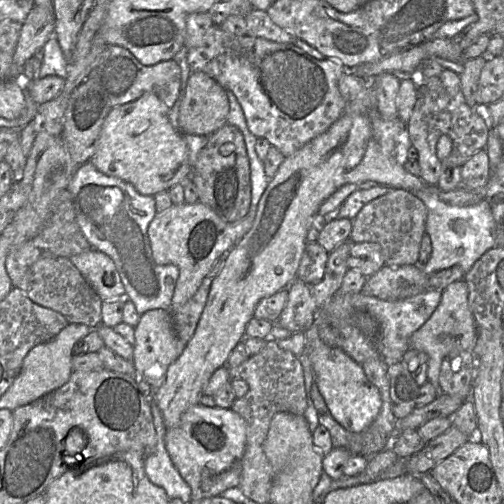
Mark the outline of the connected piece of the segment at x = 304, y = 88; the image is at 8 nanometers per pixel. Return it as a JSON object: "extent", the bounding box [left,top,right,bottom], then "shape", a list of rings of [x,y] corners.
{"extent":[187,24,348,157],"shape":[[[213,24],[200,46],[188,49],[187,62],[192,72],[204,72],[225,90],[231,91],[240,104],[249,131],[265,138],[284,157],[288,157],[313,138],[325,132],[347,110],[348,102],[338,90],[340,77],[348,70],[336,60],[316,59],[292,43],[278,43],[247,34],[237,36]]]}

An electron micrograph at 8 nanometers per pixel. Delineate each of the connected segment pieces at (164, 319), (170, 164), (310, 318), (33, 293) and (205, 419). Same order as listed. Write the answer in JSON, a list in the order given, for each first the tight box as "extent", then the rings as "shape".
[{"extent":[133,309,186,389],"shape":[[[153,309],[143,313],[134,328],[134,337],[133,366],[136,375],[152,388],[158,389],[165,381],[168,367],[179,358],[186,345],[174,331],[170,310]]]},{"extent":[88,92,191,196],"shape":[[[150,92],[111,108],[101,127],[96,149],[88,161],[101,173],[130,183],[142,195],[153,196],[185,178],[191,178],[186,142],[181,131],[170,124],[167,114],[168,108]]]},{"extent":[277,278,316,333],"shape":[[[296,278],[288,289],[288,300],[277,323],[292,333],[306,332],[314,323],[316,301],[311,293],[311,285]]]},{"extent":[17,257,102,331],"shape":[[[43,257],[26,271],[17,287],[34,303],[62,314],[69,324],[83,324],[96,331],[101,324],[102,300],[83,278],[70,258]]]},{"extent":[164,403,246,500],"shape":[[[200,403],[190,406],[179,423],[166,430],[164,444],[173,465],[191,489],[191,500],[219,496],[229,488],[238,487],[246,444],[246,422],[231,408],[206,407]]]}]

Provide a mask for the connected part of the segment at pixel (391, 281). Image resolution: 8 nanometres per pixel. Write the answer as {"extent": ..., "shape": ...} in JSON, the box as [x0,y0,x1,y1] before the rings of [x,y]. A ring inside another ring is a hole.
{"extent":[360,264,465,301],"shape":[[[417,264],[385,265],[367,277],[360,293],[396,301],[426,291],[443,291],[449,284],[463,279],[465,274],[458,265],[434,273],[425,273]]]}

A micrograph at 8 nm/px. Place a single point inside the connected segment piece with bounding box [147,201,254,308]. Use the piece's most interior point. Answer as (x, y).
(190, 236)

